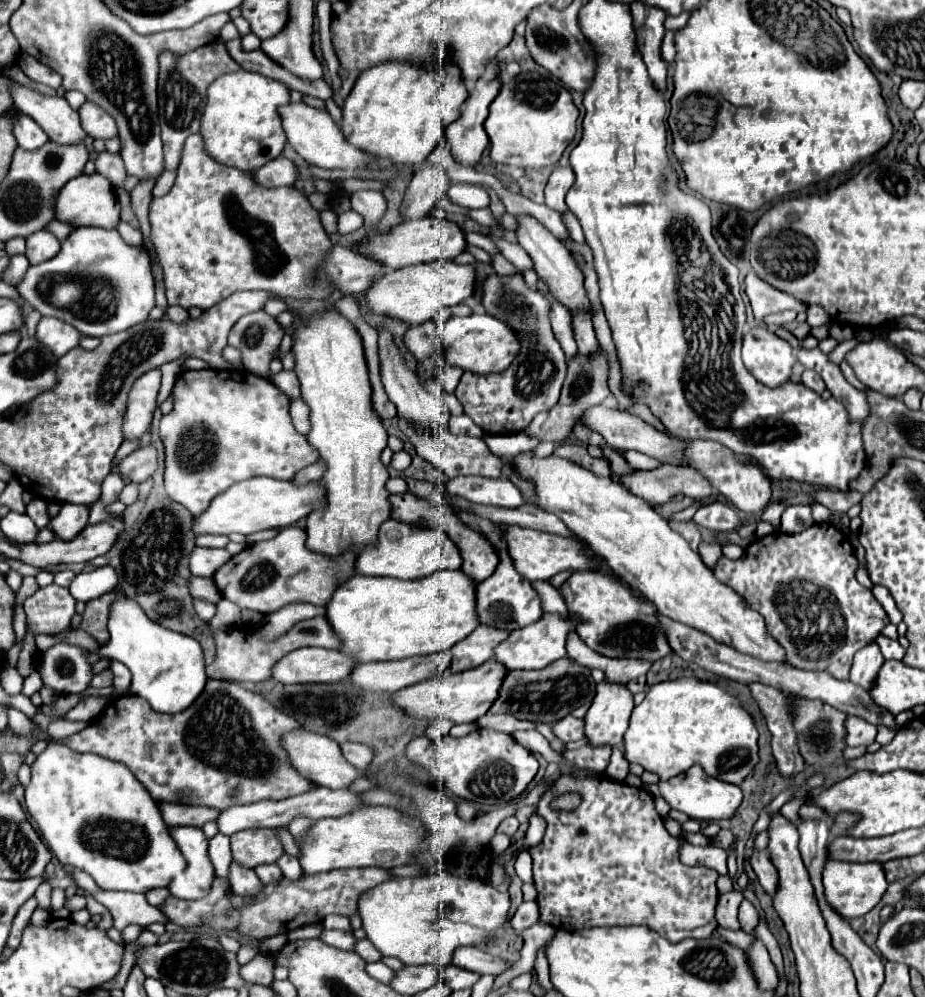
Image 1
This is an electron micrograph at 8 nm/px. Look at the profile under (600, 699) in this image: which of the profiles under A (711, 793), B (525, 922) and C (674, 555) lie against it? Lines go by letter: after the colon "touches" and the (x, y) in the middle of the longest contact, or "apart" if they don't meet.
A: apart
B: apart
C: apart

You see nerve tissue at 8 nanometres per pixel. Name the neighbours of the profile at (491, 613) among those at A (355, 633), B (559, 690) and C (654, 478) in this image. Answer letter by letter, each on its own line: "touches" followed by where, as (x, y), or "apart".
A: touches (475, 604)
B: apart
C: apart

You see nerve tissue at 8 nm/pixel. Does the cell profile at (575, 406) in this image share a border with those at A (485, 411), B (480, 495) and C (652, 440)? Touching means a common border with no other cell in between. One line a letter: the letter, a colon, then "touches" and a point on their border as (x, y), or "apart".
A: touches (555, 404)
B: apart
C: touches (586, 409)

